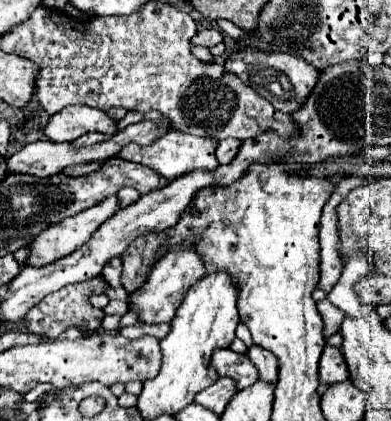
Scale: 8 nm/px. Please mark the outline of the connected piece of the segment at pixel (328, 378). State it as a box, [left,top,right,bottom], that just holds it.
[320,346,348,384]

